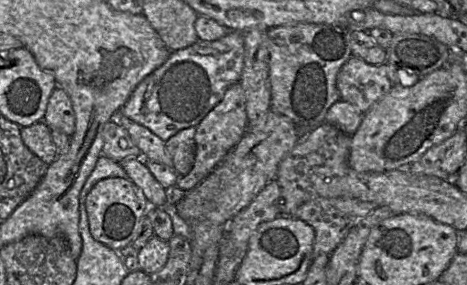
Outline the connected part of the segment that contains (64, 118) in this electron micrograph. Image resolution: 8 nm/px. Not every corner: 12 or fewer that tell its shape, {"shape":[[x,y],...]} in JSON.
{"shape":[[63,88],[52,91],[43,120],[73,134],[75,114]]}

